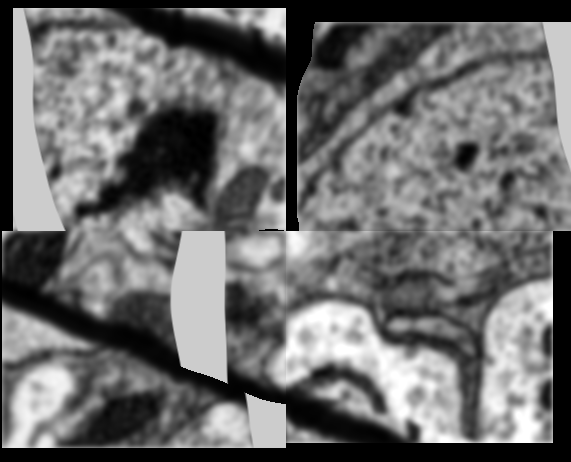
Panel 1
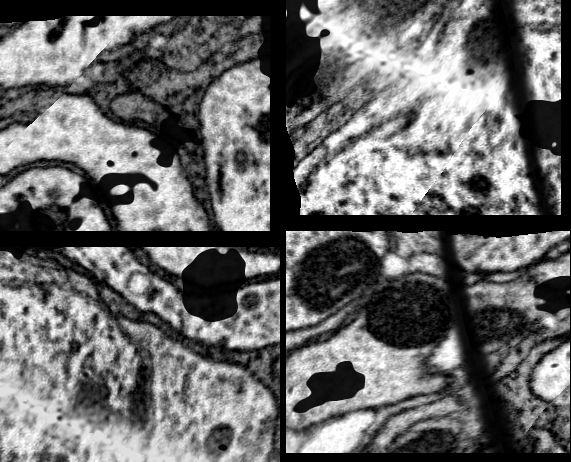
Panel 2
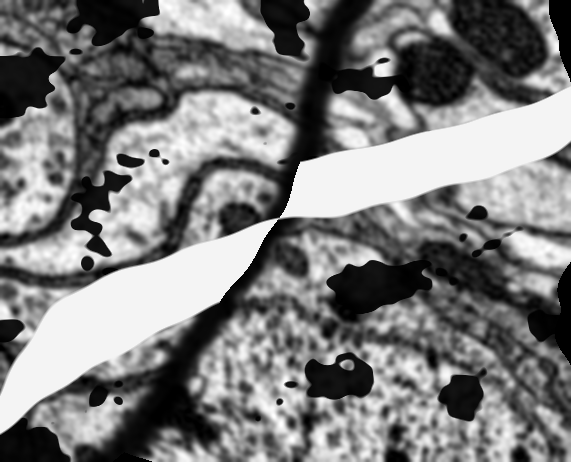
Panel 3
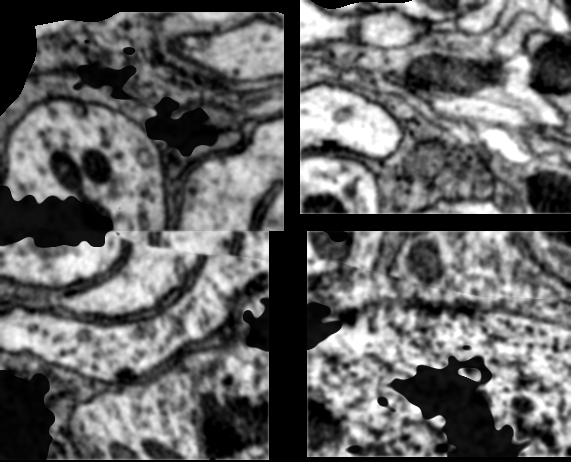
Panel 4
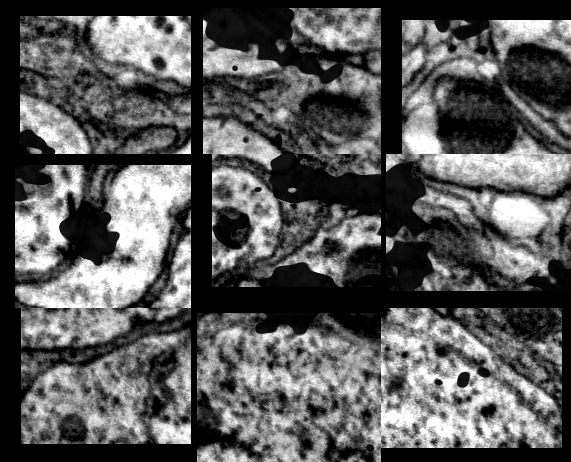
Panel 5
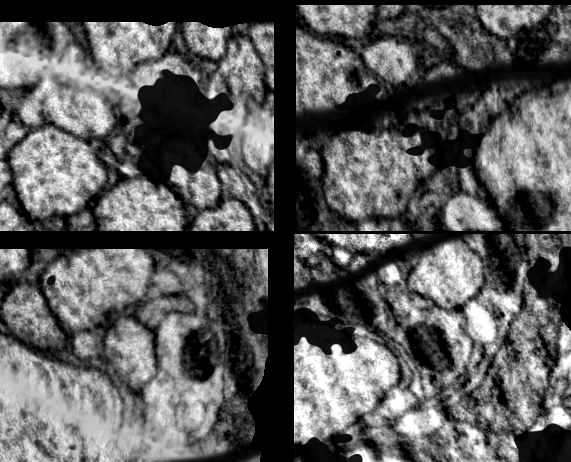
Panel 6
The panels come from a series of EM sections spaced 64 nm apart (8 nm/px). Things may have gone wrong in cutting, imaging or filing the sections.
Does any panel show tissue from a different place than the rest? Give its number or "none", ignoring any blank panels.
6

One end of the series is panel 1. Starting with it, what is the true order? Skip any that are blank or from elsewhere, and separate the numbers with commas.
1, 4, 3, 2, 5

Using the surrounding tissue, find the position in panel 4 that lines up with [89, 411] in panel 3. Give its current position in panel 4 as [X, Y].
[120, 407]

